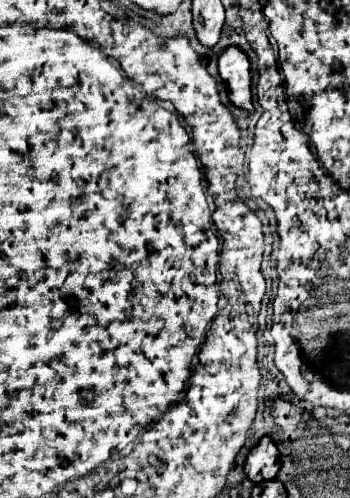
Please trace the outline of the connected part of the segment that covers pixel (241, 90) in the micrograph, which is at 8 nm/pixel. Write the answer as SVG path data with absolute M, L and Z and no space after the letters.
M236 46L226 48L218 58L218 72L228 88L228 100L238 108L254 110L252 94L250 94L252 76L250 76L248 56Z

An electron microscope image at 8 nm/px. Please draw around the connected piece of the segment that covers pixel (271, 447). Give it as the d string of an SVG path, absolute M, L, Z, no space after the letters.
M264 436L258 446L254 446L246 458L244 472L252 482L266 482L274 480L280 470L280 454L270 436Z

